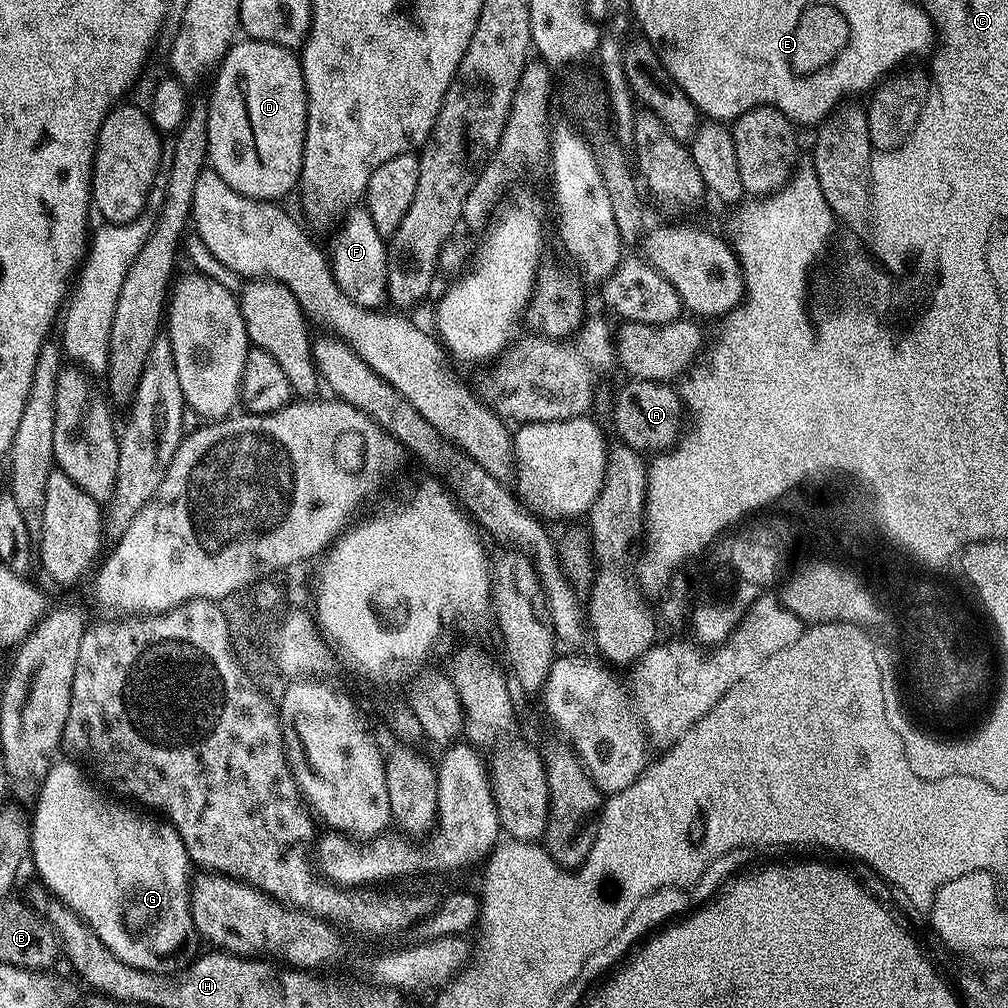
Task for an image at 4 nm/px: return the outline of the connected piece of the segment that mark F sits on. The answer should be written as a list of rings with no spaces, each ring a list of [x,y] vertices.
[[[364,206],[353,207],[339,224],[340,229],[332,236],[332,252],[330,248],[330,263],[334,278],[346,294],[346,298],[358,302],[358,306],[363,308],[379,309],[385,303],[388,294],[386,282],[388,249],[385,237],[380,236],[378,230],[374,230],[372,216]]]

